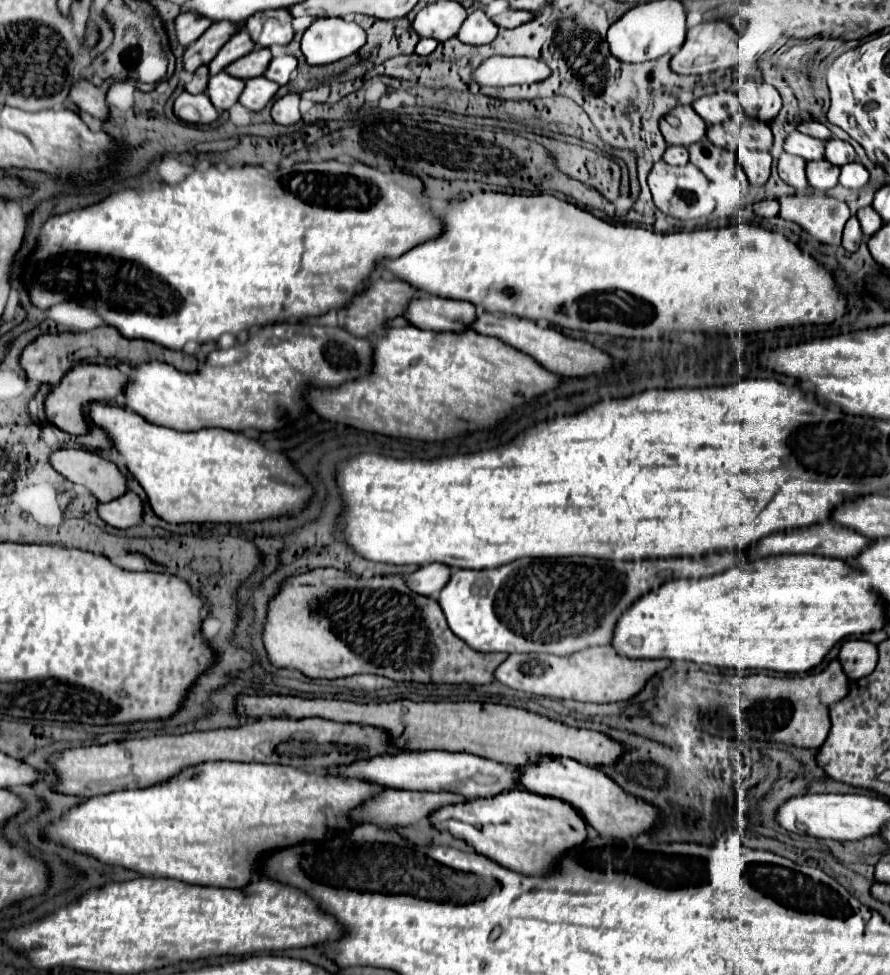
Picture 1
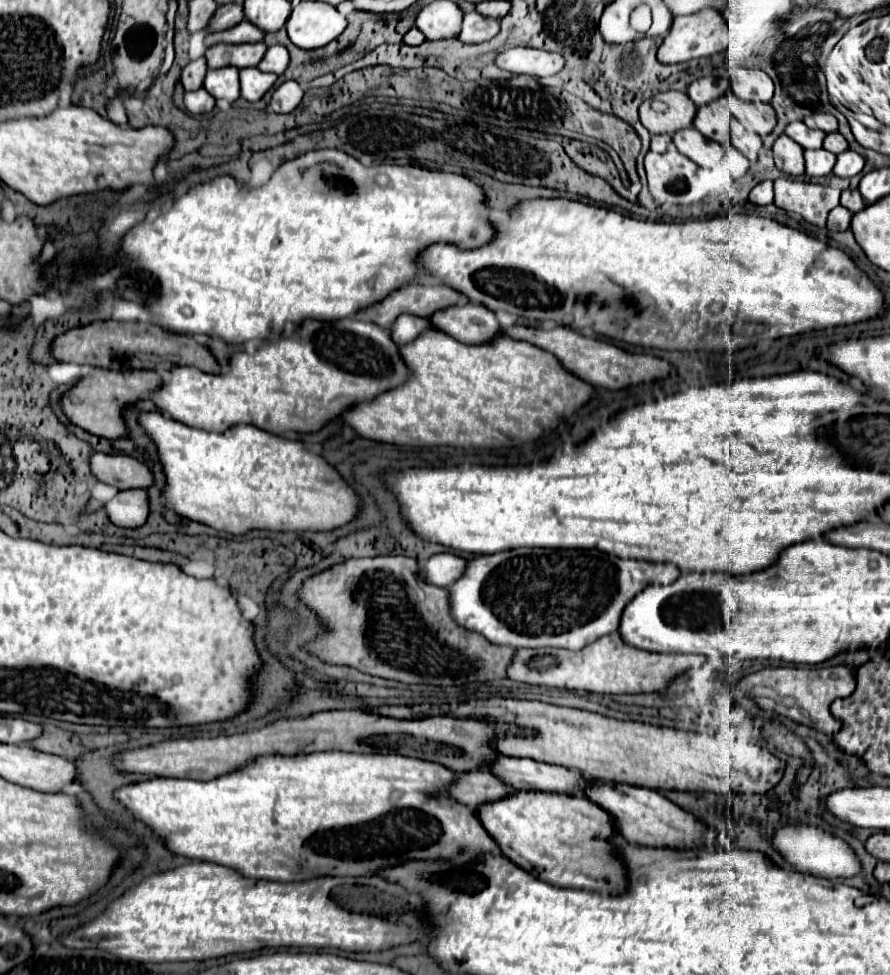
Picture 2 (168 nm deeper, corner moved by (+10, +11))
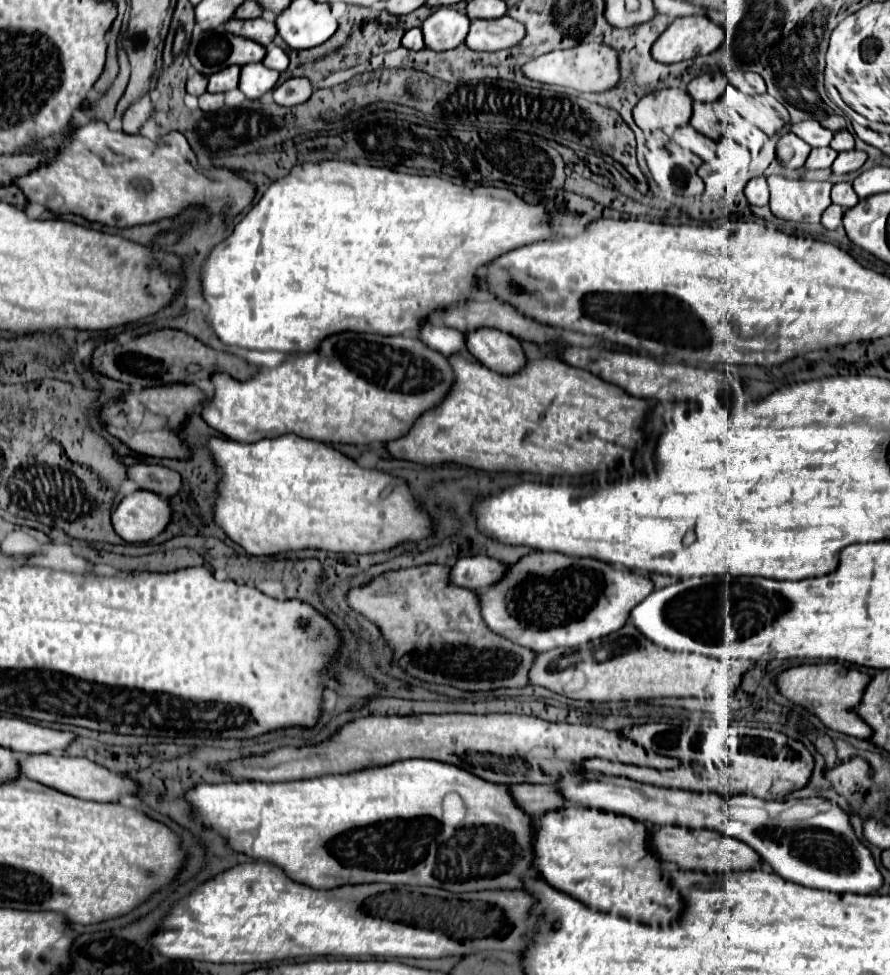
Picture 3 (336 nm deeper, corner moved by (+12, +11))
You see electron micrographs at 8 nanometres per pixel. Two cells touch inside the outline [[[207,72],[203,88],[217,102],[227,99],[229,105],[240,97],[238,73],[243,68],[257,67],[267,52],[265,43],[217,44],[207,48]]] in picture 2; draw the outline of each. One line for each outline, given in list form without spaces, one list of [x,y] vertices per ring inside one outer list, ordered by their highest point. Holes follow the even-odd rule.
[[[265,43],[217,44],[207,48],[205,60],[208,69],[257,67],[267,52]]]
[[[220,67],[207,69],[203,81],[203,88],[210,93],[217,102],[227,99],[229,105],[240,97],[240,69],[236,67]]]

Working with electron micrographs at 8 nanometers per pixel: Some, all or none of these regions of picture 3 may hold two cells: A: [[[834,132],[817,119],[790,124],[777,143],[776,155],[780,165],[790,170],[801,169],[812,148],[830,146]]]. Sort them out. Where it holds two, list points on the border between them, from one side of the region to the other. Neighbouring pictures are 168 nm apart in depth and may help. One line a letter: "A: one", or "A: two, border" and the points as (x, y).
A: two, border (787, 130), (794, 132), (811, 148)

